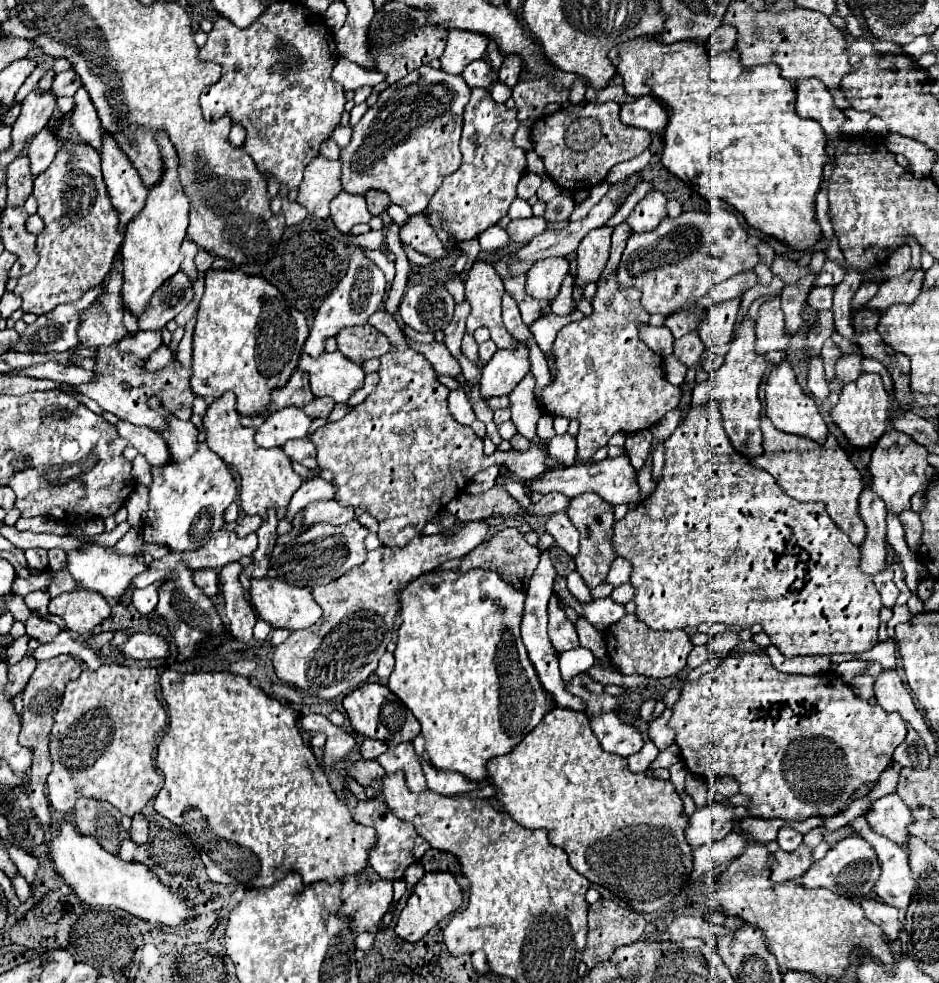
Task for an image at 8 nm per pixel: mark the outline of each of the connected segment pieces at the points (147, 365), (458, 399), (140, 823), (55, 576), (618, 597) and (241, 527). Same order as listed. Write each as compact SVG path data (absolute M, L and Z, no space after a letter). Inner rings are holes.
M162 344L162 346L156 348L156 350L150 354L150 358L144 362L144 370L156 372L156 370L164 368L166 364L170 364L174 358L176 358L176 354L172 352L172 348L168 348L166 344Z
M454 390L454 392L450 392L448 396L448 408L450 414L452 414L458 422L462 422L462 424L468 424L468 426L470 426L470 424L476 420L474 410L472 410L472 406L470 406L468 396L464 394L464 390Z
M136 814L132 818L132 828L130 828L130 838L136 842L136 844L144 844L148 840L148 822L142 814Z
M66 566L60 568L60 570L48 570L48 574L52 574L52 582L48 586L52 598L58 596L58 594L62 594L62 592L70 592L70 590L80 588L80 584L68 574L68 568Z
M622 584L622 586L614 588L614 592L612 592L612 598L614 598L618 604L626 604L626 602L630 602L632 596L634 596L634 588L632 588L630 584Z
M244 516L240 522L238 522L238 528L236 528L236 534L238 536L246 536L250 532L256 532L262 524L262 518L260 516Z

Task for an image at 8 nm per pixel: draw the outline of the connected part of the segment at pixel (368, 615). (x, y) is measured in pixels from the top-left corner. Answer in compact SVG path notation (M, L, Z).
M486 520L462 522L454 534L416 536L404 548L380 546L370 550L366 562L354 566L340 578L314 586L312 596L322 608L322 618L310 628L294 630L274 650L276 676L298 690L308 692L324 700L332 700L358 688L378 666L378 658L386 652L386 644L392 640L394 618L400 610L396 590L402 588L408 578L414 580L424 572L432 572L446 560L466 556L488 534Z

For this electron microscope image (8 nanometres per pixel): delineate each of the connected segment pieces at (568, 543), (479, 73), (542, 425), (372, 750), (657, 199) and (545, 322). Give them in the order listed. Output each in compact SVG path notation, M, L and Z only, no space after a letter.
M566 512L550 514L548 516L548 522L546 522L546 532L554 536L556 546L560 546L568 554L576 556L576 552L578 552L578 530L568 520L568 514Z
M480 58L480 60L470 62L470 64L464 68L462 78L466 80L466 84L468 84L470 88L480 86L480 88L486 88L486 90L488 90L488 88L492 88L494 72L492 72L492 66L490 66L484 58Z
M542 414L542 418L538 420L538 436L540 436L542 440L546 440L546 442L548 442L552 436L556 436L552 422L554 422L554 418L552 418L550 414Z
M364 740L362 742L362 746L360 746L360 754L362 754L362 758L366 758L366 760L374 760L376 756L380 756L384 750L386 750L388 746L384 746L384 742L376 742L376 740Z
M648 192L638 204L636 208L630 212L626 224L634 230L634 232L648 232L654 230L658 226L658 222L666 216L666 196L662 192Z
M574 310L572 314L568 316L556 316L556 314L548 314L544 318L538 318L532 326L530 326L530 332L536 340L536 344L540 346L540 350L548 356L550 350L552 350L552 344L554 344L554 338L556 338L556 332L560 328L564 328L566 324L574 322L574 320L582 320L584 314L580 310Z

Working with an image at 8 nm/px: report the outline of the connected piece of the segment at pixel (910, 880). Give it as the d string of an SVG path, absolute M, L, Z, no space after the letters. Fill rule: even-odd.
M858 816L846 828L850 828L852 834L870 842L878 854L882 874L880 874L874 890L880 896L880 900L894 908L908 908L910 898L916 888L914 874L908 866L908 852L902 846L896 846L890 838L876 834L868 826L866 816Z

